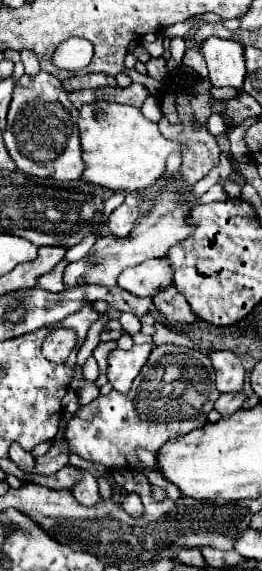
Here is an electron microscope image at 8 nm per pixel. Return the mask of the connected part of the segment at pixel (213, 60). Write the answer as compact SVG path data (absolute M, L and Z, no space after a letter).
M210 36L202 52L208 64L208 78L216 88L242 88L246 76L246 62L244 62L244 46L236 40L222 40Z

